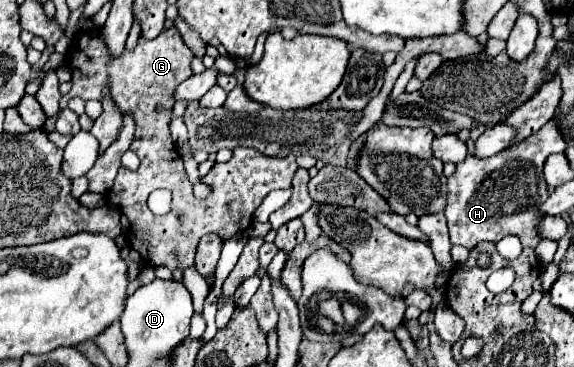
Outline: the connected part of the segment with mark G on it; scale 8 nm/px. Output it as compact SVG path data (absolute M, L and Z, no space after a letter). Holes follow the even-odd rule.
M176 27L162 31L156 39L138 39L138 45L132 51L124 51L120 57L112 59L100 39L98 31L82 31L74 37L68 49L68 65L72 71L72 91L63 95L59 101L59 111L52 119L46 119L44 131L54 131L54 121L60 112L67 107L70 97L100 99L102 85L110 83L110 93L122 113L132 113L136 117L136 135L130 149L140 159L140 169L134 173L120 167L112 189L108 191L108 201L112 205L122 207L130 221L126 241L140 257L150 265L166 265L170 269L186 269L194 263L194 249L202 235L216 233L222 239L230 239L232 235L250 227L252 215L264 197L274 189L290 189L292 177L296 173L296 159L286 157L268 157L256 149L236 147L234 155L226 163L216 163L214 169L202 179L212 187L212 193L206 199L196 199L192 193L192 185L186 179L184 163L178 151L170 141L170 113L174 107L172 93L174 89L192 75L190 61L192 51L184 45ZM154 189L170 189L172 191L172 211L156 217L146 201Z

